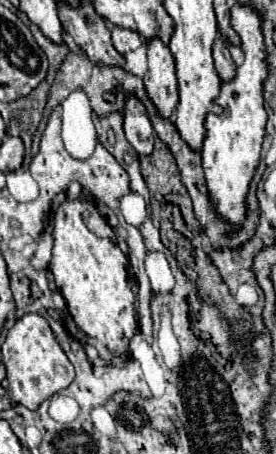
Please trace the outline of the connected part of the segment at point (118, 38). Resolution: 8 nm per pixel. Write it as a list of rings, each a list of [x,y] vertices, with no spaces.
[[[112,28],[112,42],[114,42],[114,48],[124,56],[140,46],[140,36],[136,36],[136,32],[128,32],[124,28]]]

